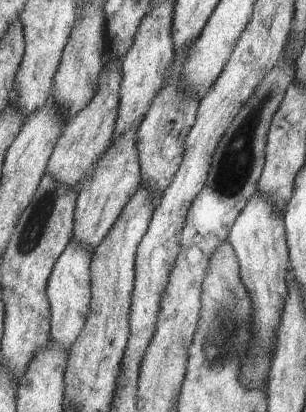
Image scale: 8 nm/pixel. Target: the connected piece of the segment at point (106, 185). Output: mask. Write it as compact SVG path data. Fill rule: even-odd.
M138 129L127 132L117 142L113 141L113 145L100 158L97 167L81 185L72 241L91 248L91 252L95 251L112 231L112 227L120 219L121 212L141 186L140 151L136 146L137 132Z

